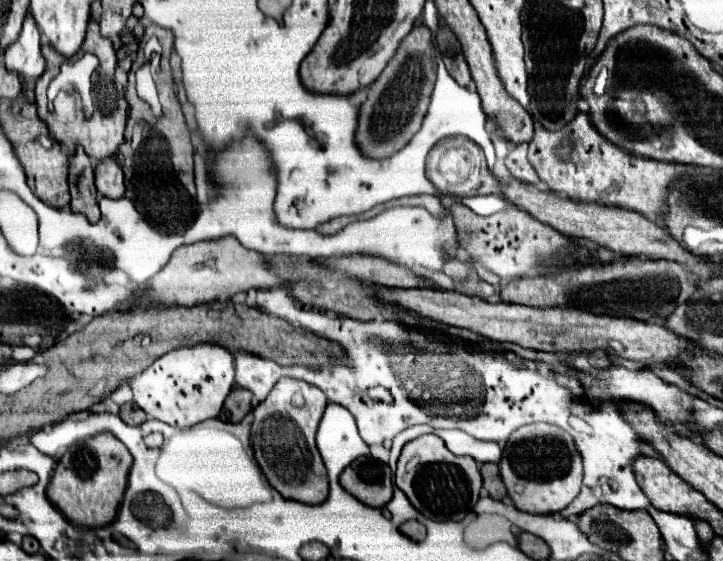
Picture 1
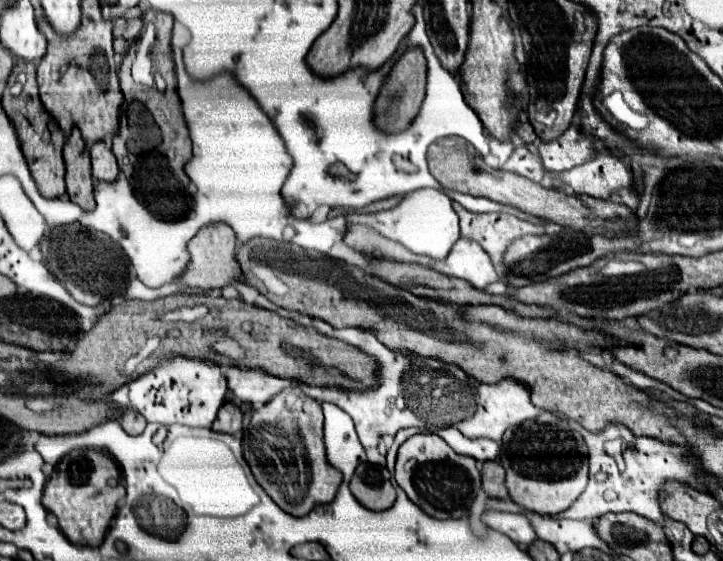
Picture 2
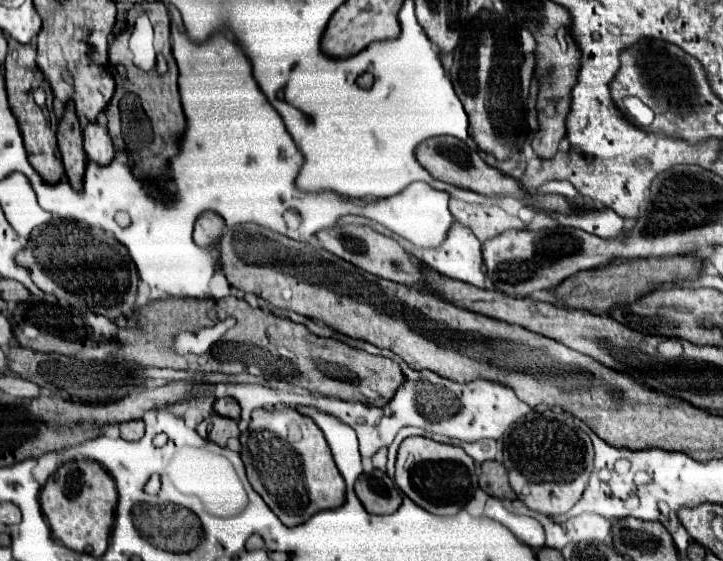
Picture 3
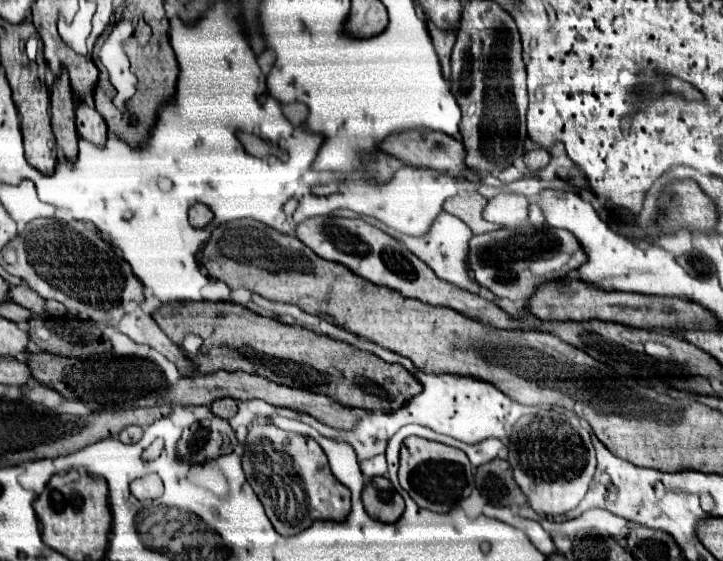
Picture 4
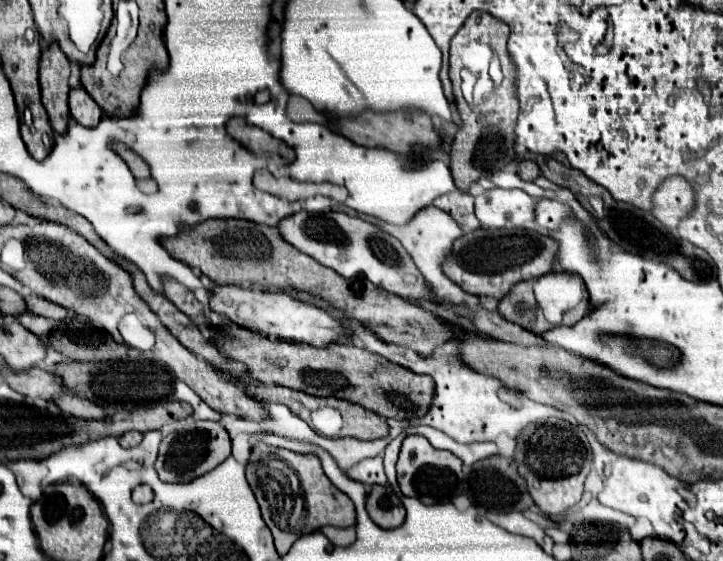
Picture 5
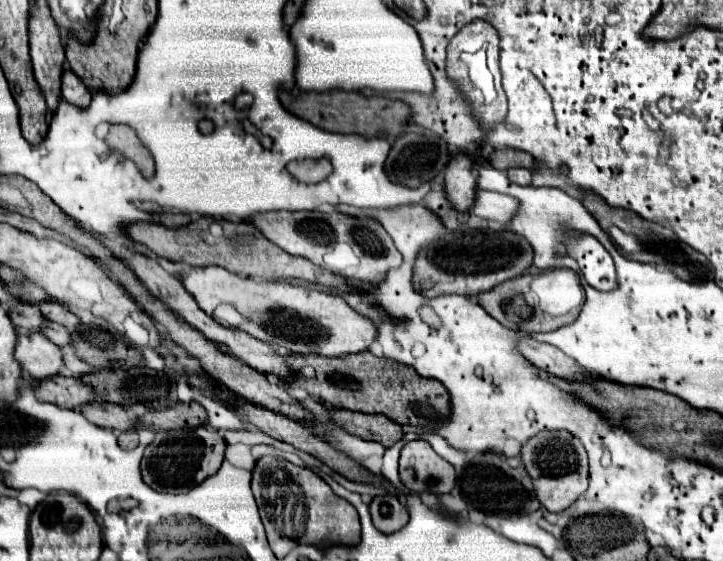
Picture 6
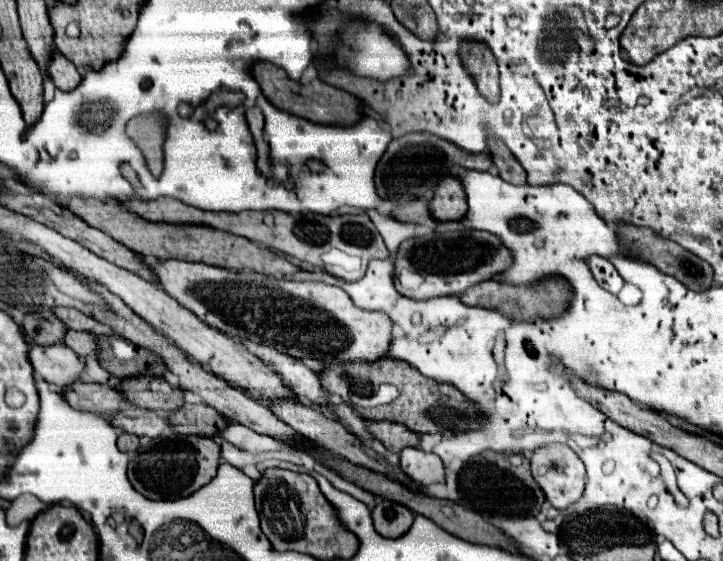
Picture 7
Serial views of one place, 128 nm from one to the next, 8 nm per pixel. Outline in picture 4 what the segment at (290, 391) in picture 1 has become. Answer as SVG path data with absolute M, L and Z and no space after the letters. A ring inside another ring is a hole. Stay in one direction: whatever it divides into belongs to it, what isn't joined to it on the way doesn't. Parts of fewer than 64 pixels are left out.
M254 420L244 442L242 468L280 536L294 536L316 520L344 522L350 514L350 492L332 476L324 450L312 438Z

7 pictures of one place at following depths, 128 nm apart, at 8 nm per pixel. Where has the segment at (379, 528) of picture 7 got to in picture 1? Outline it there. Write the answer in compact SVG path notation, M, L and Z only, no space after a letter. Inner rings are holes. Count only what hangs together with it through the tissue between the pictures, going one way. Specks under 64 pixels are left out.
M374 458L354 460L340 476L340 484L362 504L382 508L392 500L392 472Z

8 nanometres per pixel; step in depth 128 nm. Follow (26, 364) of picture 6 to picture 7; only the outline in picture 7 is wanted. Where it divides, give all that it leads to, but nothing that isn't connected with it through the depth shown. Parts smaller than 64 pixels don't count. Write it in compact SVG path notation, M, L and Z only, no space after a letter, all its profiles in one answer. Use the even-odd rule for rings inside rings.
M54 344L48 348L32 346L30 362L44 380L48 380L50 384L56 384L60 388L66 388L66 386L82 380L84 362L66 344Z

